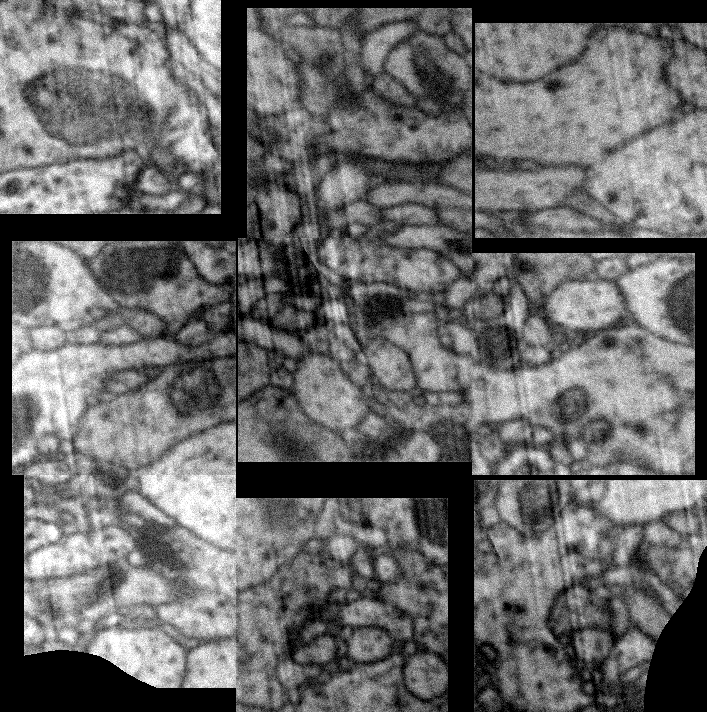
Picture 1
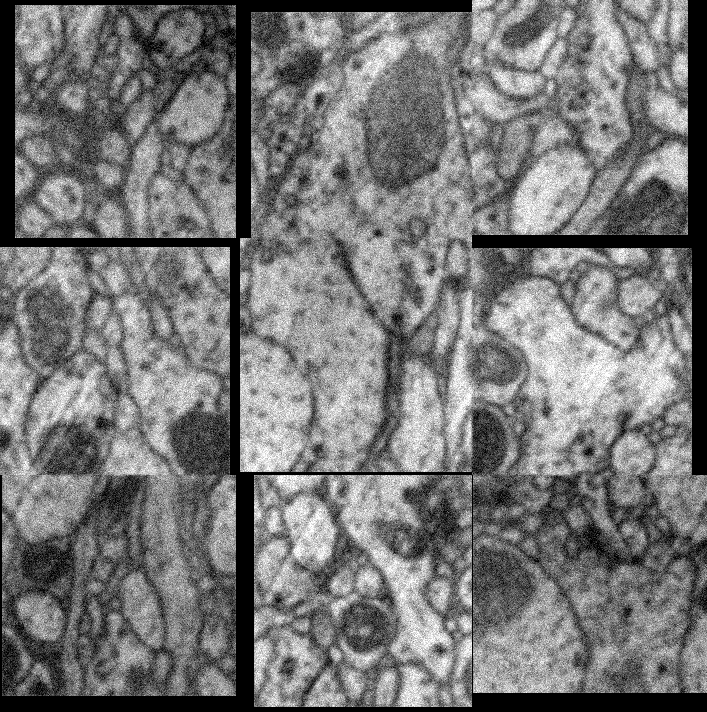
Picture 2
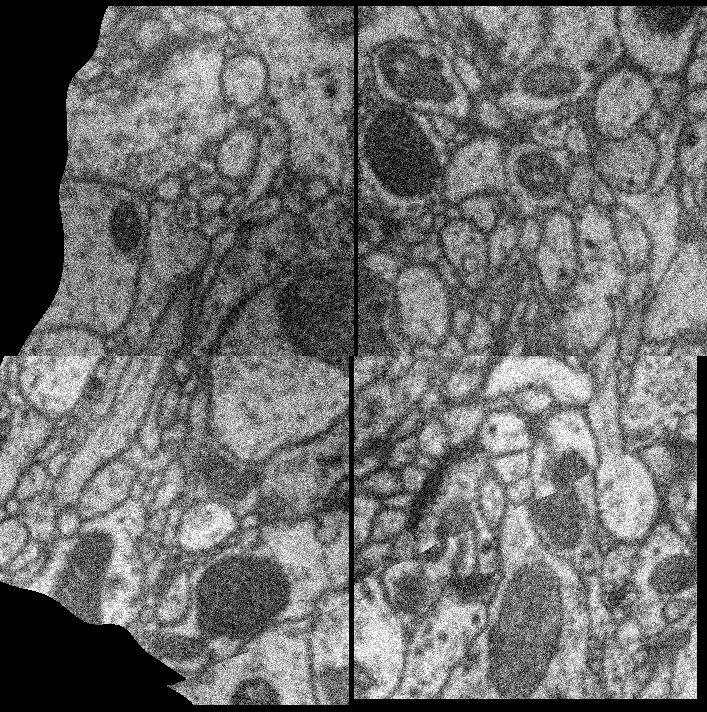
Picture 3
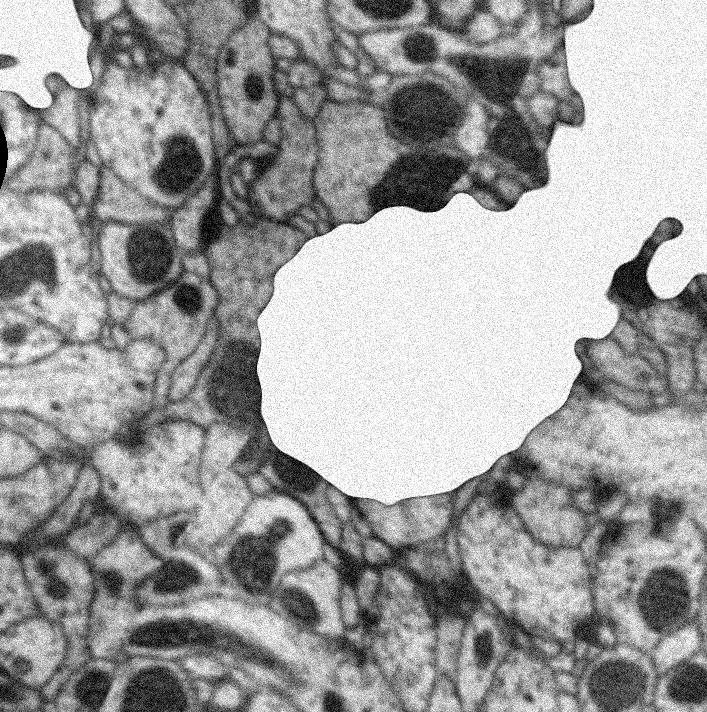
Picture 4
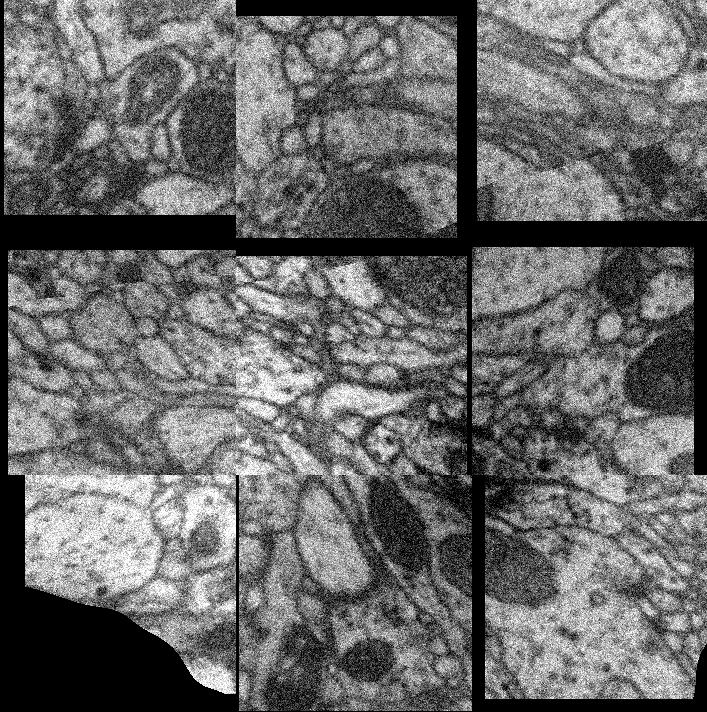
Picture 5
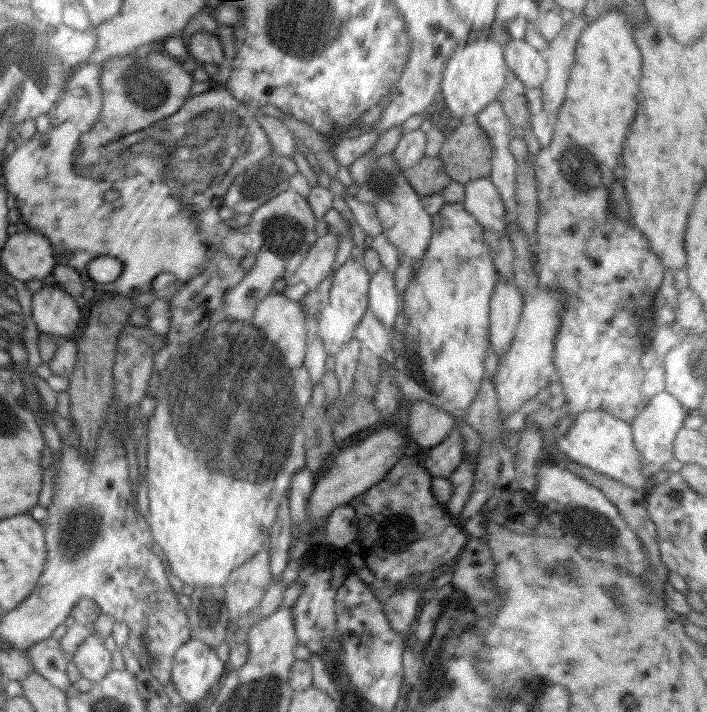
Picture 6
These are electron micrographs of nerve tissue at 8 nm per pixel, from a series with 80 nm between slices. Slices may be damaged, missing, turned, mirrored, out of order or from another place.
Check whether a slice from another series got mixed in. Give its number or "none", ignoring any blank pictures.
4

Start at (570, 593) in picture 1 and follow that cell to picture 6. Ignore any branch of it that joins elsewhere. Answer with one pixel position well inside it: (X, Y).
(141, 91)

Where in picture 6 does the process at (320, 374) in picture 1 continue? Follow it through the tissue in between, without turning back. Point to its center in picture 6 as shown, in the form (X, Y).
(284, 322)

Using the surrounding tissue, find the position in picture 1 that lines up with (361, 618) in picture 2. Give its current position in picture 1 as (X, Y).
(502, 346)

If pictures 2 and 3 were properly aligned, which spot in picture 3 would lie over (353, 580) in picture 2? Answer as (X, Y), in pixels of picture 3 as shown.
(565, 136)

